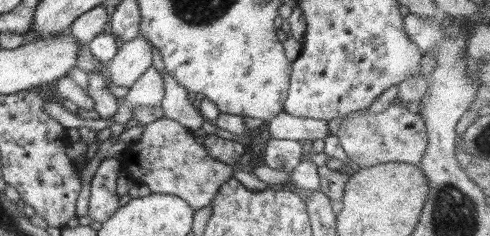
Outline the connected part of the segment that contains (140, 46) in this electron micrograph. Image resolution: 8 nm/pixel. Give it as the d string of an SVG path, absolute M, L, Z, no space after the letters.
M138 36L117 49L108 63L109 81L120 87L130 87L152 65L152 46Z

